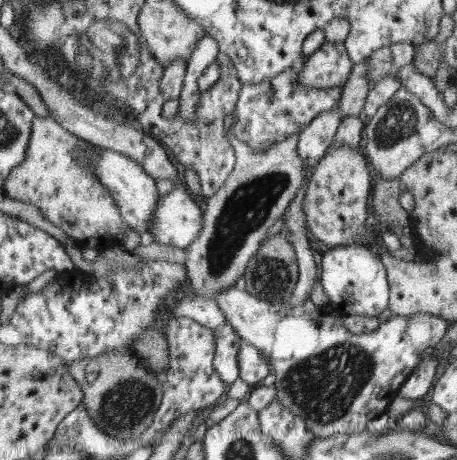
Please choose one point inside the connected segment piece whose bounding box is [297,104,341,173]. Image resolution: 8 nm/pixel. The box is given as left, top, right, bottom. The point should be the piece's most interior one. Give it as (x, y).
(314, 140)

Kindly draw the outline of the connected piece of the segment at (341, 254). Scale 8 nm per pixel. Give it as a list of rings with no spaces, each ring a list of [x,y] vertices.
[[[346,244],[332,247],[318,259],[320,265],[320,277],[324,292],[328,295],[329,309],[338,311],[342,316],[350,314],[362,314],[362,316],[376,316],[388,308],[389,284],[385,266],[374,252],[362,244]]]

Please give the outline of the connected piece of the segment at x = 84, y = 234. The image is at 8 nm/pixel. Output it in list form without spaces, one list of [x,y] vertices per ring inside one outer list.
[[[51,116],[35,117],[26,157],[7,176],[4,195],[36,206],[46,220],[62,228],[75,241],[82,240],[91,247],[96,247],[96,242],[114,242],[116,236],[126,234],[127,225],[120,216],[116,201],[92,172],[98,153],[100,148],[68,132]]]

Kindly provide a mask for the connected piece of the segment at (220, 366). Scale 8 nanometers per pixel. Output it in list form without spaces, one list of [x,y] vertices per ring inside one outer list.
[[[224,323],[213,330],[215,334],[215,368],[220,374],[220,379],[230,385],[238,379],[238,346],[242,342],[240,335],[234,331],[229,323]]]

